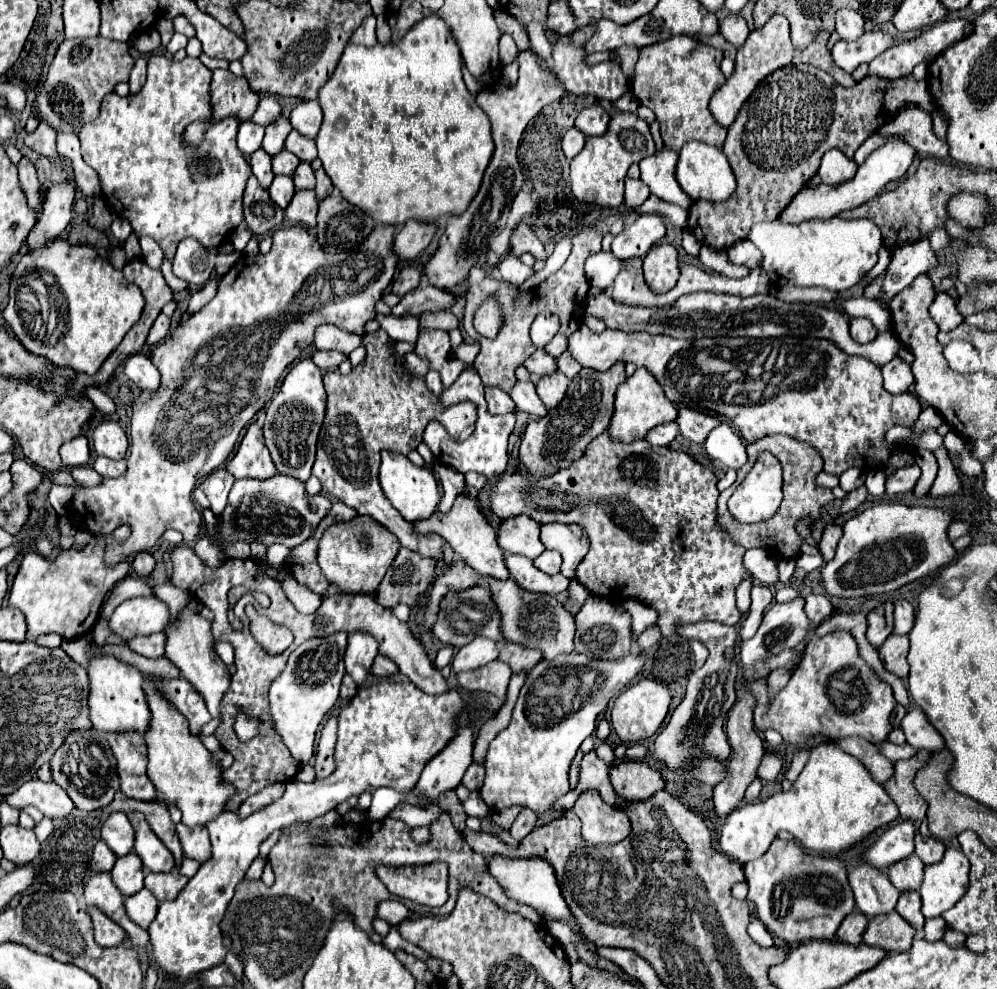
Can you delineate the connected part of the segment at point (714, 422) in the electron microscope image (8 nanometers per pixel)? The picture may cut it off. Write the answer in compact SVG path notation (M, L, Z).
M680 408L676 424L680 426L680 434L696 444L704 444L708 434L720 424L718 418L690 410L690 408Z

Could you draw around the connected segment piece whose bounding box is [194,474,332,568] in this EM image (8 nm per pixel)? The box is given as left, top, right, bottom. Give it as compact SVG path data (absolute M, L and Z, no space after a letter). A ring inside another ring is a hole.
M276 474L268 480L236 480L224 512L216 518L216 538L204 532L204 536L196 540L194 550L204 560L204 564L216 568L226 560L226 546L234 542L258 540L268 546L278 542L294 548L308 540L308 536L312 536L316 524L330 512L330 508L332 502L326 496L316 494L314 498L310 498L304 490L304 484L292 476Z

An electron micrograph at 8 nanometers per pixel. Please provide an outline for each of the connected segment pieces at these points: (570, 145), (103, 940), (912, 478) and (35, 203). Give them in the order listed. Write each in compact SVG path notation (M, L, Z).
M572 126L566 134L564 134L564 138L562 138L562 150L564 150L564 154L566 154L566 158L570 160L570 158L574 158L582 148L584 148L584 134L576 128L576 126Z
M90 908L88 914L92 916L92 922L94 922L96 944L100 944L104 948L112 948L112 946L118 946L126 940L124 930L116 922L112 922L108 916L104 916L98 908Z
M916 464L898 468L886 482L886 492L888 494L904 494L916 486L920 478L920 468Z
M22 156L20 164L18 164L18 178L20 178L20 184L22 184L24 192L26 192L26 196L28 196L28 204L30 204L32 208L40 208L40 198L38 198L38 194L36 194L40 182L38 182L34 164L32 164L26 156Z

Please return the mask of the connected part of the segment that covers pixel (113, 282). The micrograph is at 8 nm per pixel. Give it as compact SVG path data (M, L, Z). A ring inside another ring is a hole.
M50 240L44 250L36 250L32 254L26 254L16 268L44 268L48 274L54 274L60 286L60 294L64 296L64 302L68 304L66 308L66 320L56 320L52 322L50 318L44 318L40 306L8 306L4 310L4 320L12 328L18 328L20 332L14 332L22 344L40 356L46 356L50 362L58 366L70 366L76 372L86 372L86 374L96 374L106 356L122 342L126 332L136 324L136 320L142 314L144 308L144 298L140 288L124 280L122 270L116 270L108 260L100 258L98 252L92 246L70 246L66 240Z

